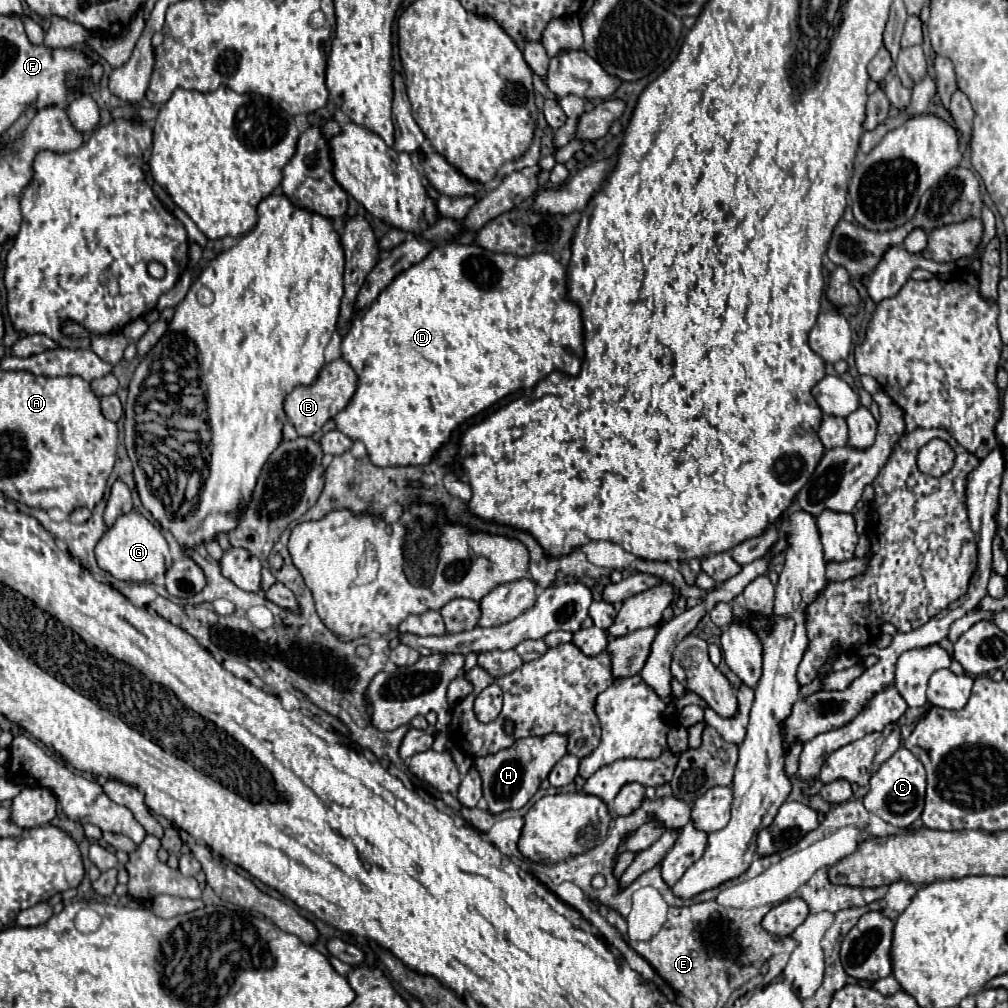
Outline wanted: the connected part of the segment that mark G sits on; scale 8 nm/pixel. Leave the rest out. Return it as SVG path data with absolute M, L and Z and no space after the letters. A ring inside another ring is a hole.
M136 511L120 515L120 519L116 519L116 523L106 529L100 543L96 543L94 553L98 565L122 581L152 581L158 573L168 571L168 567L172 565L172 555L160 527L150 523L142 513Z

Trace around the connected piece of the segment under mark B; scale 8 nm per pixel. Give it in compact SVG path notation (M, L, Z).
M334 359L320 369L320 375L312 385L298 385L292 393L284 397L286 417L294 425L298 435L310 437L318 433L328 419L332 419L338 411L342 411L348 405L350 397L356 391L356 385L358 385L358 377L352 371L352 367L344 359Z

